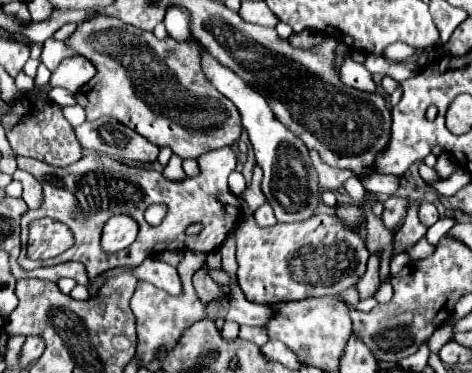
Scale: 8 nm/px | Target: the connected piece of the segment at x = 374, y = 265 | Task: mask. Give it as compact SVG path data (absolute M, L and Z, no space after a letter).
M373 252L369 256L369 262L367 262L367 270L365 274L359 278L357 282L357 290L359 290L359 296L361 298L371 298L379 286L379 264L381 264L381 252Z

